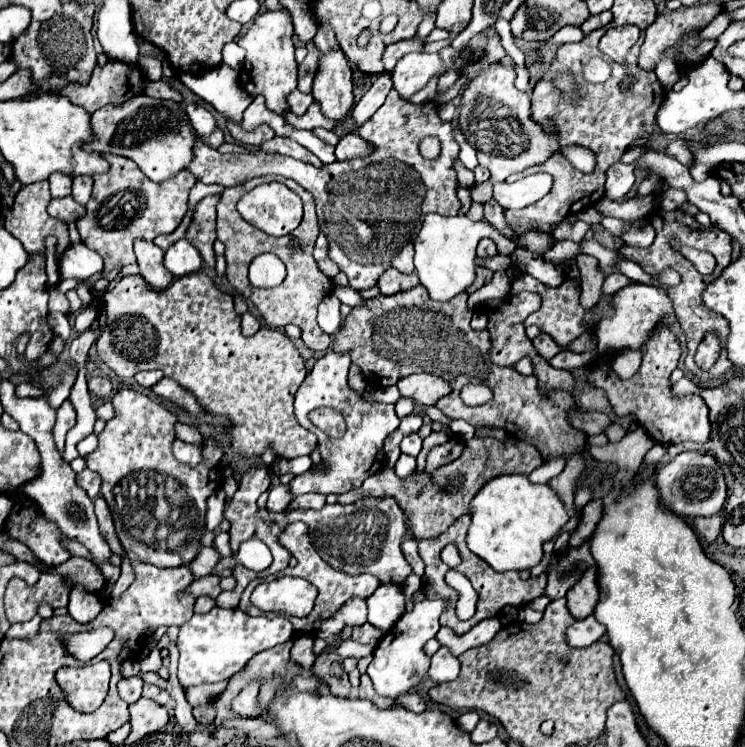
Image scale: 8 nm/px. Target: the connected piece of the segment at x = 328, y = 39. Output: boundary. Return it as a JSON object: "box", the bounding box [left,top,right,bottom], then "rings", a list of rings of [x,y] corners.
{"box":[313,24,341,54],"rings":[[[327,24],[319,26],[317,36],[315,36],[313,40],[315,40],[315,44],[319,46],[319,50],[321,50],[323,54],[333,52],[333,50],[341,50],[341,48],[339,48],[339,44],[337,44],[337,40],[335,40],[335,32],[331,32],[331,28],[329,28]]]}

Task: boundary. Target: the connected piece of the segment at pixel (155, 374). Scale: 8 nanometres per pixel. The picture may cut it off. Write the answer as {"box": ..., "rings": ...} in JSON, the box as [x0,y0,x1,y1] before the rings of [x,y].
{"box":[135,370,163,388],"rings":[[[151,370],[151,372],[139,372],[139,374],[135,374],[137,384],[143,386],[143,388],[151,388],[151,386],[157,384],[161,378],[163,378],[163,372],[161,372],[161,370]]]}

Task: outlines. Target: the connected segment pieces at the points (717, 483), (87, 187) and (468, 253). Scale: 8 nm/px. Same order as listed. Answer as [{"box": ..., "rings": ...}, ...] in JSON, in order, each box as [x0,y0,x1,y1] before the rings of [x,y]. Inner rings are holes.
[{"box":[655,452,727,520],"rings":[[[681,452],[675,460],[667,462],[655,476],[655,484],[661,496],[661,504],[687,520],[695,520],[699,516],[715,516],[723,508],[727,500],[727,486],[723,472],[715,458],[707,452]]]},{"box":[73,176,93,204],"rings":[[[75,176],[73,178],[73,198],[79,204],[87,204],[87,200],[91,198],[91,186],[93,186],[91,176]]]},{"box":[415,214,517,302],"rings":[[[439,214],[425,216],[415,240],[415,272],[433,300],[447,302],[459,292],[465,292],[475,282],[475,248],[481,238],[491,238],[496,243],[499,254],[512,254],[517,248],[511,238],[503,236],[487,220],[473,222],[465,218],[465,214],[457,214],[453,218]]]}]

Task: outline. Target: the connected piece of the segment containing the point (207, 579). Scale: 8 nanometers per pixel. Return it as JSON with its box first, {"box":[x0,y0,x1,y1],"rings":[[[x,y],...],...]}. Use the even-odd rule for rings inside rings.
{"box":[183,574,221,598],"rings":[[[209,574],[209,576],[203,576],[195,582],[189,584],[189,588],[185,588],[183,594],[191,594],[195,598],[199,596],[211,596],[211,598],[217,598],[221,592],[219,588],[219,576],[217,574]]]}

